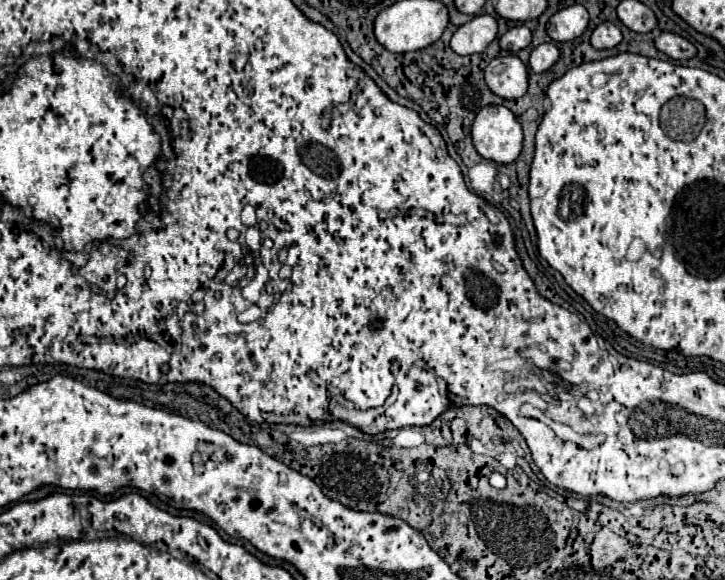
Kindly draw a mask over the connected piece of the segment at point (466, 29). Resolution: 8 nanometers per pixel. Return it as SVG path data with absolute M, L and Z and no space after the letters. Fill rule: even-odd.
M476 15L466 25L458 27L450 45L460 55L482 53L498 35L498 23L492 15Z

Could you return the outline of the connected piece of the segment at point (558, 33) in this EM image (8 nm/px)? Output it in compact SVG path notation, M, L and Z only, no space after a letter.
M582 5L564 7L554 13L546 25L548 35L554 41L572 41L580 37L588 27L588 11Z

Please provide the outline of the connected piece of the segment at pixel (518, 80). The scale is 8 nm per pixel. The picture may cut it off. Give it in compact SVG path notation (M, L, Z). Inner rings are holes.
M516 55L492 59L484 75L486 85L502 99L518 99L528 91L528 67Z

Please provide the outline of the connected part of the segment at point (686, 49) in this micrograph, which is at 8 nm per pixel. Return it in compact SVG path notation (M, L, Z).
M660 33L656 37L656 49L676 61L690 59L696 55L696 47L688 39L680 37L676 33Z

